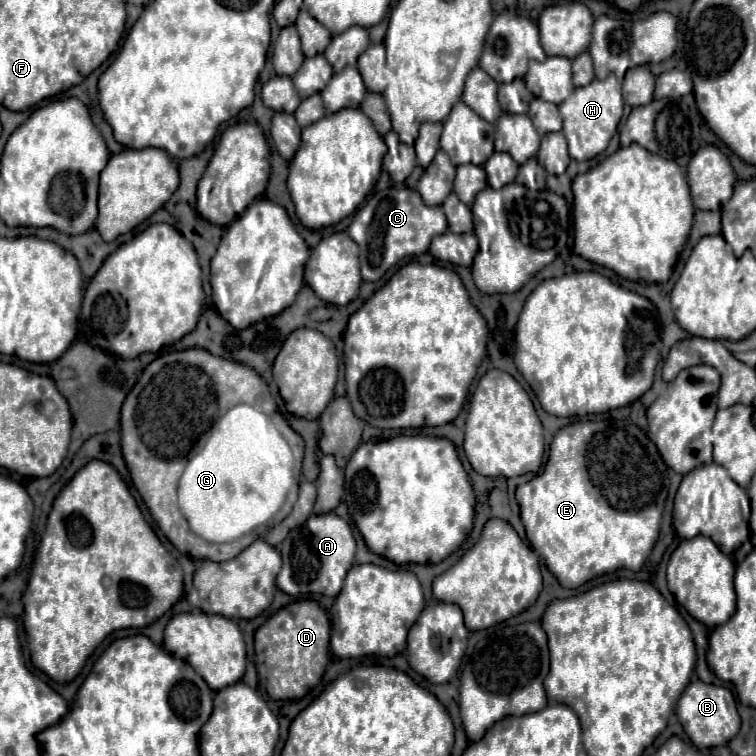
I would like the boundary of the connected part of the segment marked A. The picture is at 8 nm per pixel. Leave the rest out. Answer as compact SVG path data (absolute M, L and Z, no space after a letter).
M334 512L312 514L304 524L294 528L280 544L282 570L276 578L276 586L290 596L298 596L298 592L336 596L344 584L346 572L354 564L354 552L356 540L346 520L342 520Z

